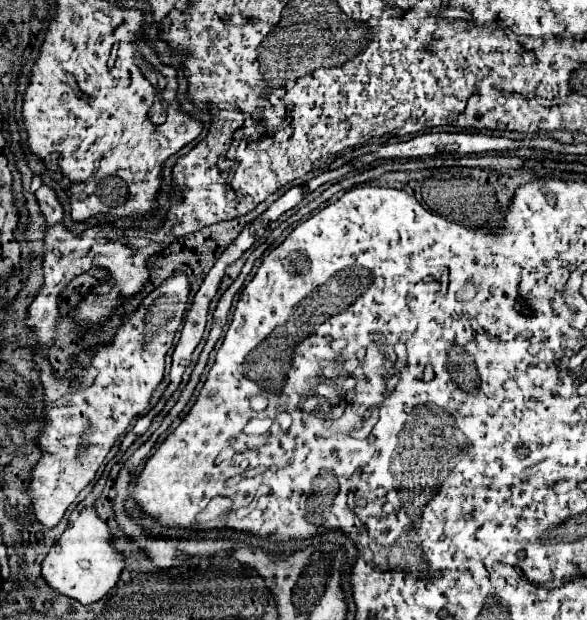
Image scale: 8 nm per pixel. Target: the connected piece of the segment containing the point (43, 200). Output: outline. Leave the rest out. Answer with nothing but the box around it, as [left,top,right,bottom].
[35,185,61,215]

